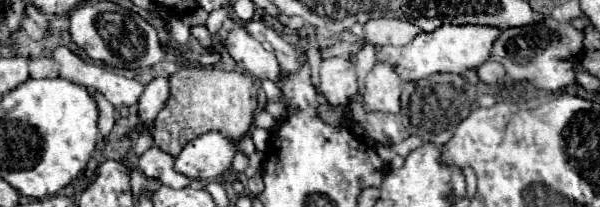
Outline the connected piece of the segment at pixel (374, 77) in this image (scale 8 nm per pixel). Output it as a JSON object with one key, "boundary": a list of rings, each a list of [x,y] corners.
{"boundary":[[[375,64],[373,70],[365,78],[365,94],[363,104],[367,112],[399,112],[399,96],[403,82],[387,64]]]}

